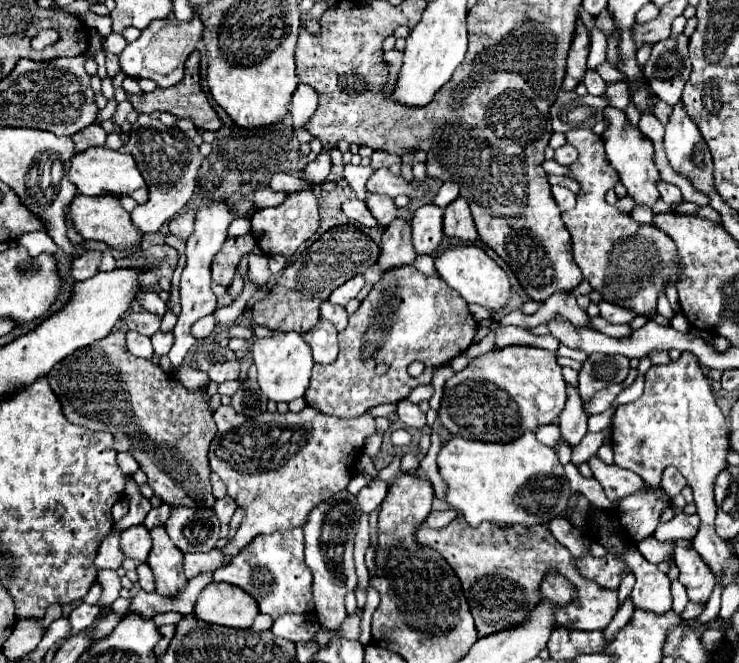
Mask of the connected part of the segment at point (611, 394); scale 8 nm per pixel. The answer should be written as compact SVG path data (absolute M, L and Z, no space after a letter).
M613 383L611 387L605 387L605 389L597 391L595 397L591 399L591 403L585 405L585 411L587 411L587 413L603 413L603 411L615 401L615 397L617 397L623 389L625 389L623 383Z

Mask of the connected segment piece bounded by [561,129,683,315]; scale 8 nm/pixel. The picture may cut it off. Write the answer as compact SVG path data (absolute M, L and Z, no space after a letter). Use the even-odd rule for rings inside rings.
M577 129L569 131L565 137L567 143L579 151L579 159L571 165L569 177L579 181L581 191L577 193L577 205L561 215L567 231L571 233L573 259L579 265L583 277L591 283L595 291L603 295L605 301L617 301L617 297L605 287L609 279L617 279L625 283L625 305L619 307L627 307L637 315L649 315L657 307L659 293L665 291L671 283L677 285L679 271L683 271L683 267L679 267L677 261L675 241L659 227L641 225L631 215L621 213L615 205L609 205L605 201L607 189L615 187L619 175L615 167L611 167L611 163L607 161L603 151L603 139L599 135L595 135L591 129ZM615 239L625 239L625 243L629 243L629 249L625 249L625 271L611 267L609 253L613 249Z

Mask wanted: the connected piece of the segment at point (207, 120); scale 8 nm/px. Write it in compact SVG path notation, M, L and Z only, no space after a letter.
M193 51L185 63L185 77L167 89L155 89L153 93L143 93L143 95L133 95L127 93L127 99L133 103L137 113L153 113L153 111L167 111L175 117L189 117L197 129L209 129L209 131L217 131L221 127L221 121L217 117L217 113L213 111L213 107L207 101L207 95L203 93L201 85L199 85L199 51Z

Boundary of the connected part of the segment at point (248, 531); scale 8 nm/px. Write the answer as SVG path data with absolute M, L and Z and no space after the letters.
M221 405L213 411L213 419L217 423L217 435L209 447L209 463L211 471L215 471L223 483L227 485L227 493L247 509L237 533L235 543L227 545L223 551L231 559L241 547L245 547L255 535L271 533L277 529L293 529L305 523L307 513L321 501L329 499L337 491L345 489L353 477L355 461L363 453L365 439L375 433L375 419L369 413L359 417L331 417L315 411L313 407L305 407L297 413L271 413L265 411L257 417L239 415L231 405Z

